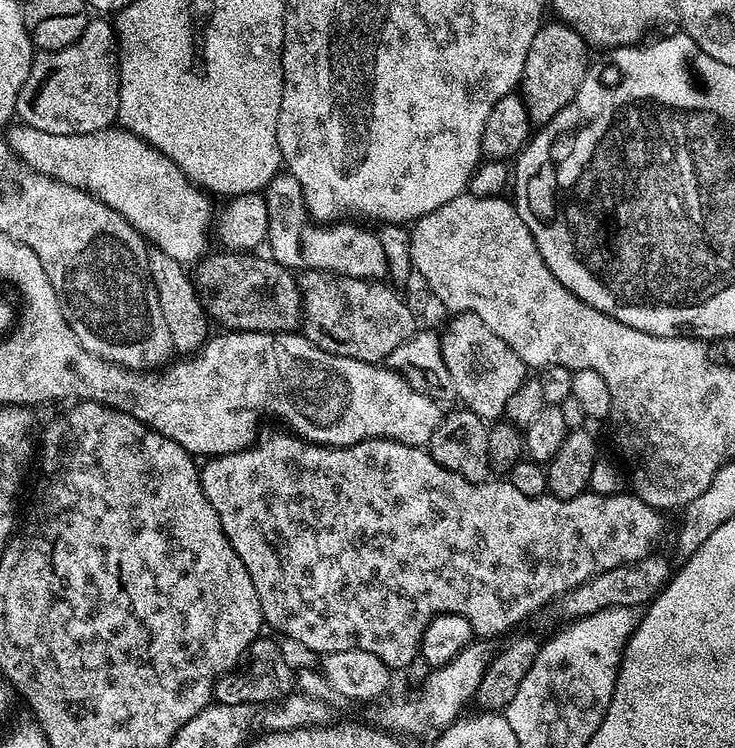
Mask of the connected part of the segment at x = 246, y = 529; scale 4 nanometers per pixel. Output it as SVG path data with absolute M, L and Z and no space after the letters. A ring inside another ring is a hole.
M287 430L279 431L240 452L205 459L199 473L202 490L210 506L214 506L226 538L232 541L246 570L253 574L264 571L272 575L265 578L264 584L262 580L260 609L264 612L264 624L277 628L288 638L292 637L292 630L298 626L294 618L302 612L302 604L537 604L543 609L547 600L555 601L582 582L606 570L614 570L614 566L653 555L655 548L652 547L664 532L665 513L642 502L642 498L628 490L618 491L612 496L600 496L589 490L569 500L560 500L551 494L527 496L514 490L514 486L504 478L489 478L483 484L470 482L462 478L462 474L446 470L434 462L424 446L369 438L345 448L329 448L322 444L309 444Z

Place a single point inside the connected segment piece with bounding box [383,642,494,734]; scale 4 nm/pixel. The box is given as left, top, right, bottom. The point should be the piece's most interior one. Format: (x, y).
(447, 690)

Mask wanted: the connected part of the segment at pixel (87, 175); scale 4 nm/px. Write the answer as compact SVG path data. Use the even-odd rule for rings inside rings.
M23 122L13 123L8 130L8 146L26 167L33 168L41 176L49 176L62 184L89 192L95 200L100 200L118 214L122 214L122 218L126 218L126 222L130 222L130 226L134 226L149 245L170 254L171 258L176 258L182 265L191 265L205 255L204 239L207 238L208 232L210 236L210 229L214 224L214 210L212 212L212 204L208 201L211 200L209 193L193 184L175 162L166 158L166 154L150 147L133 132L113 126L105 128L102 132L67 136L46 134L46 130L34 130L34 126Z

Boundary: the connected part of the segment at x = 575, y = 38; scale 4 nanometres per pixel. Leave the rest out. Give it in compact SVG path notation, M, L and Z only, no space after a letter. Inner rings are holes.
M563 22L545 23L534 34L530 42L530 54L526 54L526 66L522 70L522 78L518 85L524 97L524 105L533 125L549 124L565 106L578 94L584 77L588 74L589 45L573 28Z

